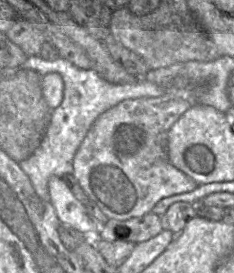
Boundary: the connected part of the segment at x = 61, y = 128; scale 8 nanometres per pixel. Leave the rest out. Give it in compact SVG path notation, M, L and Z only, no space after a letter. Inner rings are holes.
M38 55L29 56L18 66L20 70L35 70L44 76L58 73L64 82L64 94L61 104L52 110L51 119L39 147L27 159L19 163L29 177L36 193L50 201L48 182L53 176L62 177L72 174L76 152L97 118L118 103L127 99L157 97L167 91L167 86L155 84L145 78L137 83L114 84L103 79L94 69L82 69L63 57L48 61Z

